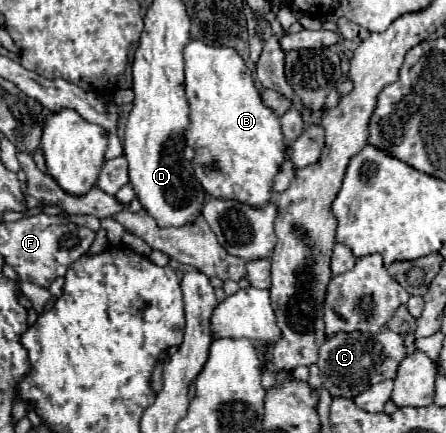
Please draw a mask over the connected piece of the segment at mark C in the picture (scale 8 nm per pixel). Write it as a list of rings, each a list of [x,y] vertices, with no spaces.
[[[382,330],[378,334],[370,332],[336,332],[328,336],[328,340],[320,346],[320,380],[322,386],[334,398],[356,398],[358,394],[366,392],[374,384],[394,378],[400,362],[406,358],[404,340],[400,334],[392,330]]]

